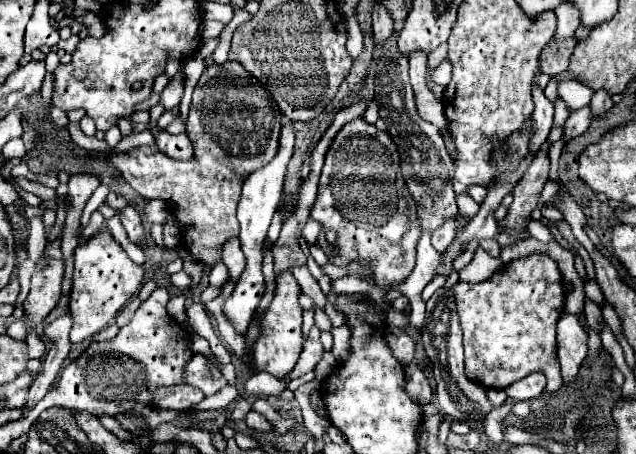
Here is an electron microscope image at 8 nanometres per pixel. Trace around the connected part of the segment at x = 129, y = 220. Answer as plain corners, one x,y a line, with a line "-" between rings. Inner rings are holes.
128,205
126,209
122,209
120,219
122,219
122,225
124,225
126,233
128,233
128,239
132,243
142,243
144,241
144,227
142,227
140,213
132,205

